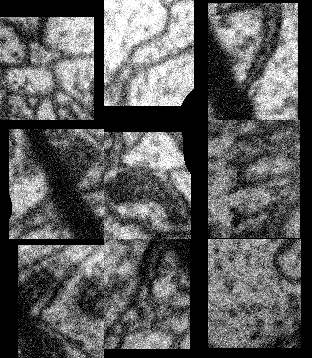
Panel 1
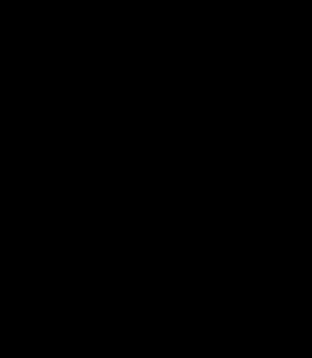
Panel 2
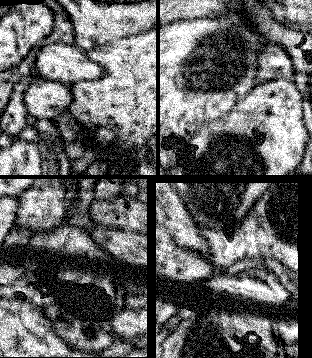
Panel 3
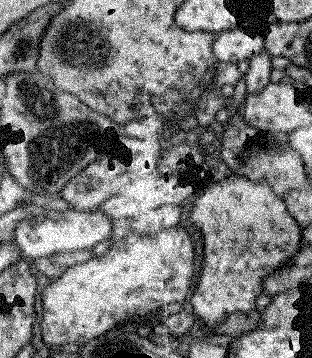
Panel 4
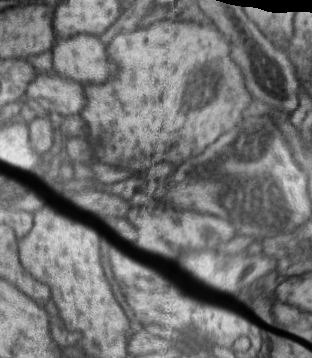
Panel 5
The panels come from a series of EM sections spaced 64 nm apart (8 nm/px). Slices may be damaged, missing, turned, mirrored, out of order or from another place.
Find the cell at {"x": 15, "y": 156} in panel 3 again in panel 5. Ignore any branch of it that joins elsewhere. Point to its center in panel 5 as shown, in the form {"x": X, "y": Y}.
{"x": 6, "y": 153}

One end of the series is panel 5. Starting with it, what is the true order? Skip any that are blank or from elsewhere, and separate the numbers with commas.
5, 1, 4, 3

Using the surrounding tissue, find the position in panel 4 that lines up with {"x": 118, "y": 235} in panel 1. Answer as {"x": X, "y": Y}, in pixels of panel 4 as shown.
{"x": 253, "y": 206}

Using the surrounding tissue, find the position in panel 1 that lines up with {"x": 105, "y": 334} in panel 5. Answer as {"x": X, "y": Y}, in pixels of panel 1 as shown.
{"x": 277, "y": 104}

